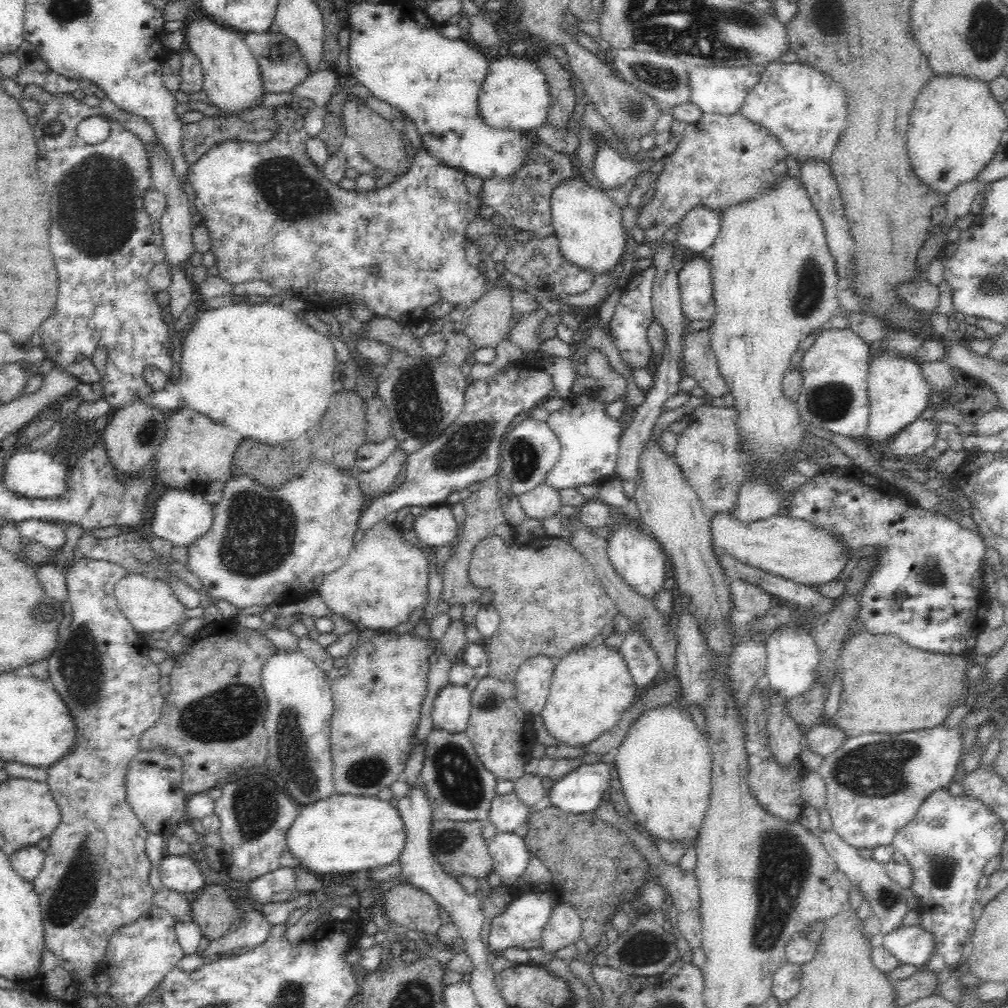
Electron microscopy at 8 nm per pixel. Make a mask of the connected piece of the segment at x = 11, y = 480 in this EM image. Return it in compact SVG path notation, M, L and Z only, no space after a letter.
M18 450L10 454L5 462L3 483L8 490L27 499L57 499L67 491L65 480L69 472L70 468L66 470L62 462L58 462L58 459L52 458L44 450Z

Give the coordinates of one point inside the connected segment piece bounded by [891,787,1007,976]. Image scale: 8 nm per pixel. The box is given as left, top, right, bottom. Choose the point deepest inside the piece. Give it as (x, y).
(950, 840)

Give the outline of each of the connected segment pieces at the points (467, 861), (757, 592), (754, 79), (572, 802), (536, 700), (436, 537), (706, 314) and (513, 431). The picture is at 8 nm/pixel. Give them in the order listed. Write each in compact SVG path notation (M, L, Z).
M433 819L430 822L428 846L448 875L456 877L466 874L472 878L486 879L488 873L492 872L492 857L488 853L486 840L482 837L482 824L481 821L462 822L442 819Z
M732 581L730 591L733 608L749 612L753 618L758 619L766 615L767 610L772 607L770 603L772 595L756 585L744 581Z
M758 64L742 66L738 68L714 67L714 66L690 66L690 98L694 105L700 107L702 114L716 113L723 115L736 114L744 104L746 94L758 84L765 65Z
M609 762L584 763L554 781L546 802L567 813L592 812L605 798L612 772Z
M546 656L529 658L518 667L513 684L522 711L531 716L541 712L549 695L555 668L556 660Z
M435 504L425 507L421 516L415 518L414 532L426 547L444 547L458 536L460 524L454 519L450 505Z
M702 256L692 258L678 270L681 309L686 322L708 320L715 315L713 280L710 261Z
M529 414L518 419L508 430L501 442L500 472L511 483L509 494L516 495L534 490L545 482L547 473L558 462L561 454L561 445L547 422L534 420Z

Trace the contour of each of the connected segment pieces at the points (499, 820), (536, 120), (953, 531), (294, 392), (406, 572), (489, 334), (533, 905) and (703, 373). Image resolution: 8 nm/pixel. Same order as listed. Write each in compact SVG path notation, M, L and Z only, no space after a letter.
M512 791L508 794L496 795L490 804L488 821L492 822L498 832L515 832L522 824L526 824L532 813Z
M531 55L494 58L486 79L478 90L478 115L488 127L507 131L533 131L546 122L550 93L544 74L531 60Z
M856 466L824 469L813 481L807 481L795 490L789 510L790 517L806 520L839 538L848 560L856 557L860 562L865 556L876 559L858 596L859 617L866 631L876 635L898 635L910 646L925 651L962 655L969 655L976 638L987 633L985 616L990 598L982 588L980 570L985 545L981 536L964 528L958 520L918 508L898 487Z
M241 303L213 310L198 309L182 338L181 349L182 358L177 369L179 383L176 384L181 400L186 402L188 409L239 432L244 440L257 440L263 445L294 440L310 428L317 428L330 406L339 363L332 340L314 331L280 304Z
M382 520L366 531L362 542L350 552L346 564L325 576L318 593L331 612L348 618L359 628L388 631L406 622L416 608L426 606L429 595L427 574L427 561L423 552L410 546L404 539L402 530Z
M498 282L493 289L482 295L473 305L465 309L461 320L464 335L470 339L471 348L496 348L502 340L508 338L509 330L514 322L516 312L510 305L512 288Z
M516 890L513 894L515 896L508 902L508 908L492 920L488 946L494 951L504 951L506 948L539 948L544 928L555 908L549 891L517 894Z
M708 329L684 335L681 358L682 375L696 379L705 396L722 398L728 395L728 385L718 370Z

